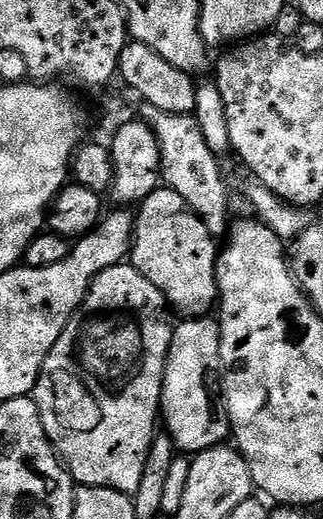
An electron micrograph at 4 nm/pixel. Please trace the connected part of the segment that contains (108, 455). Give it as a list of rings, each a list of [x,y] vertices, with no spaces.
[[[124,262],[105,270],[92,282],[83,305],[65,326],[61,338],[57,338],[57,346],[49,350],[33,399],[41,410],[45,434],[76,485],[107,487],[128,494],[134,494],[137,486],[141,486],[145,458],[155,441],[155,420],[157,424],[161,416],[163,375],[173,331],[170,315],[161,290],[139,273],[134,264]]]

